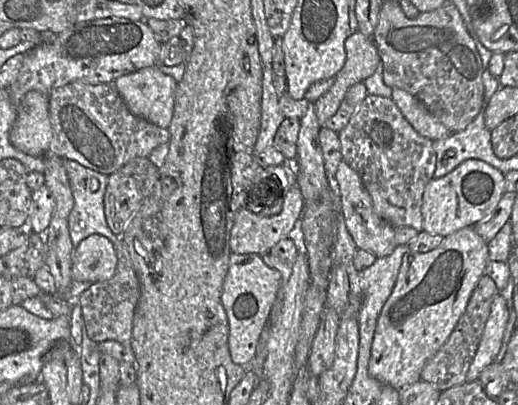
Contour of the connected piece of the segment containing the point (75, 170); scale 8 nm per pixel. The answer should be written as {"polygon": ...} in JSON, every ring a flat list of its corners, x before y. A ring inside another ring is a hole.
{"polygon":[[63,158,62,164,66,170,74,199,74,206,68,217,68,229,73,246,77,246,82,240,93,234,101,235,111,242,117,240,122,245,125,245,122,238,110,230,105,218,104,194,109,176,88,169,70,159],[90,179,96,179,99,182,99,188,96,191,91,191,88,188,87,182,91,181]]}

